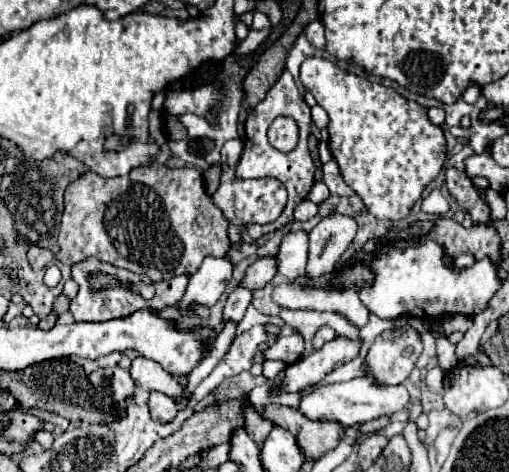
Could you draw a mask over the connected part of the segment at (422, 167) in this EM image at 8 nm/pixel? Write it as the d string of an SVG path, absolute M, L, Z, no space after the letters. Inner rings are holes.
M308 57L300 67L300 81L314 95L318 105L328 113L328 149L340 167L344 183L360 195L366 209L376 219L406 219L410 207L420 199L422 191L442 171L446 159L444 131L428 119L426 107L404 99L396 89L370 83L366 77L340 69L324 57Z

